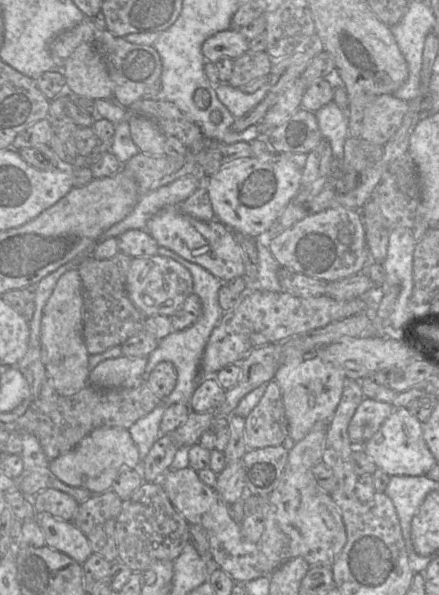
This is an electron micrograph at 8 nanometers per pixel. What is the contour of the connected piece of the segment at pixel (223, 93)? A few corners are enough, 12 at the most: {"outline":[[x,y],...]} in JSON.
{"outline":[[221,83],[215,85],[218,99],[234,118],[263,100],[268,85],[255,92]]}

